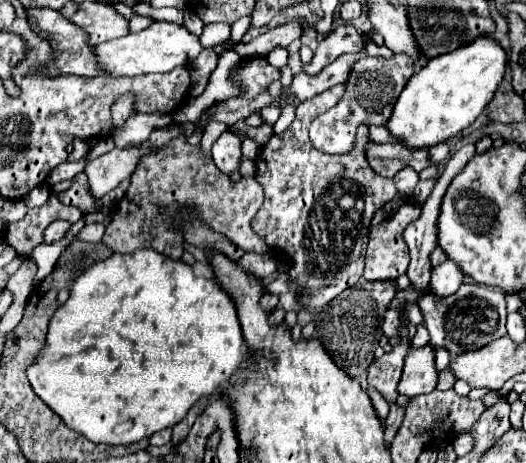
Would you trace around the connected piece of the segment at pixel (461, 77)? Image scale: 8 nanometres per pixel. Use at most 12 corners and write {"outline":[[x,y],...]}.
{"outline":[[478,36],[408,80],[386,128],[446,142],[488,108],[506,50]]}

